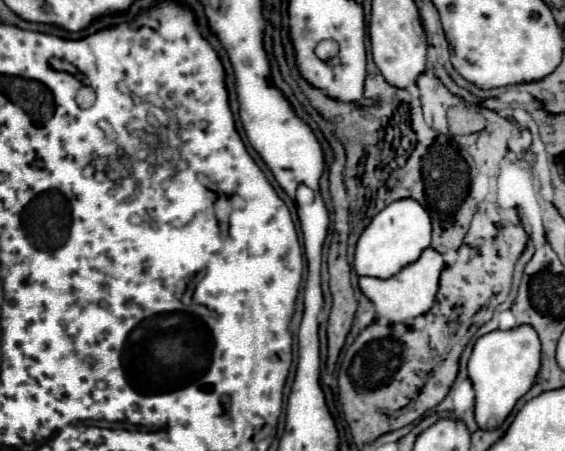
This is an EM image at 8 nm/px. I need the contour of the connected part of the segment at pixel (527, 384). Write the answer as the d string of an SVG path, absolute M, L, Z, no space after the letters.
M530 324L512 330L494 330L480 336L468 360L468 378L476 390L476 422L484 430L498 428L514 404L532 388L540 368L540 340Z

